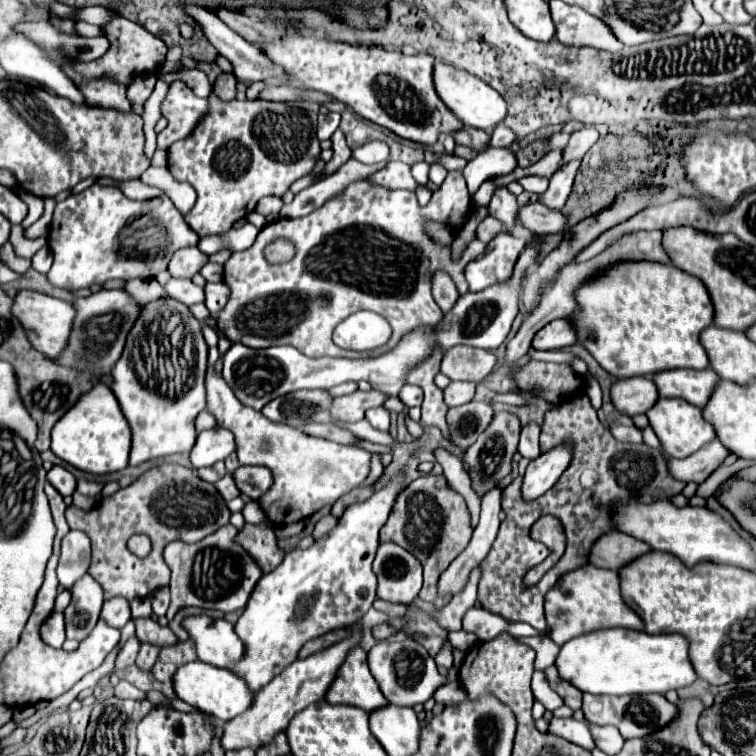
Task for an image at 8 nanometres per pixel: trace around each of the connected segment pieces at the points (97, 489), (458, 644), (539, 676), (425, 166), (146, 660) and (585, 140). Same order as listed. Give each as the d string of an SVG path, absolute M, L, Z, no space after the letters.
M79 479L77 481L77 491L83 493L83 495L97 495L97 493L101 493L101 489L103 489L101 483L87 481L87 479Z
M451 631L449 643L459 651L469 651L477 643L477 637L473 633L467 633L467 631Z
M543 671L533 673L533 695L535 695L535 699L537 699L547 711L555 711L557 707L563 705L563 699L549 687Z
M425 161L415 163L415 165L411 167L411 173L413 173L413 177L415 177L415 181L417 181L419 185L425 185L425 183L429 181L429 163L425 163Z
M141 645L141 651L137 655L135 665L141 671L151 671L153 665L155 665L155 661L157 661L157 655L159 655L159 649L153 649L153 645Z
M583 127L583 129L575 131L575 133L571 133L571 139L563 149L563 165L583 159L583 155L597 141L597 137L599 137L599 133L593 127Z

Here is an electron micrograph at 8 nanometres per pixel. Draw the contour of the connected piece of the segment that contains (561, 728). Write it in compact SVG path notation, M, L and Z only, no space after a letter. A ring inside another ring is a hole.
M569 717L569 719L551 719L549 733L557 735L565 741L571 741L571 743L587 749L587 751L595 749L593 737L589 733L589 725L585 721L577 721L573 717Z

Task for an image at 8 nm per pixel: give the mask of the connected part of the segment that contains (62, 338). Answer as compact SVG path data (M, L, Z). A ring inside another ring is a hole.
M23 289L15 295L13 305L11 305L11 313L13 313L13 317L17 317L21 321L25 335L35 351L39 351L47 357L55 357L57 353L61 353L61 349L65 349L67 339L69 339L69 329L71 329L71 323L75 317L71 303L55 299L55 297L39 293L39 291L25 291Z

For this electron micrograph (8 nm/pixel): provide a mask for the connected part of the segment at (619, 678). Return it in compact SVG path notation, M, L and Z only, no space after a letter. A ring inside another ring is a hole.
M611 627L611 629L597 629L591 633L585 633L583 637L573 637L573 641L567 641L561 645L561 651L555 659L555 667L561 679L569 681L583 693L593 695L643 695L643 693L667 693L669 689L679 689L685 685L691 685L697 675L689 661L689 643L679 633L665 633L665 635L647 635L645 631L631 631L623 627Z

